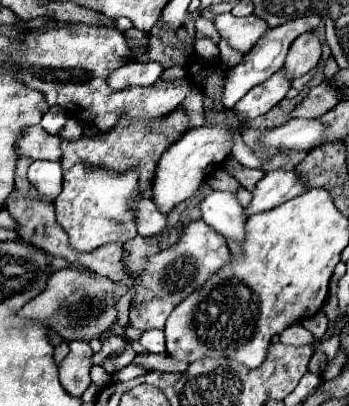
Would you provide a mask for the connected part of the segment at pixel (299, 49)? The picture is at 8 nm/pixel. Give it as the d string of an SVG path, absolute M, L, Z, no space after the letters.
M302 33L288 51L286 57L286 73L290 79L296 79L318 65L322 57L322 43L314 33Z

